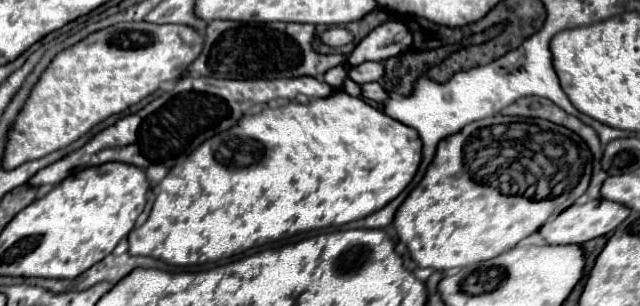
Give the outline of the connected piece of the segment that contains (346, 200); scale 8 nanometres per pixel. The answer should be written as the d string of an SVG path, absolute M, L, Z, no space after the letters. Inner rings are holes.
M339 65L327 71L324 75L324 81L333 87L333 93L329 97L323 99L311 99L307 105L299 105L299 103L289 103L277 109L263 109L255 115L247 115L243 117L235 127L213 135L211 139L207 139L203 145L199 145L187 161L175 165L169 175L153 187L155 193L155 203L153 209L149 213L149 219L139 227L133 229L129 233L129 253L131 255L145 255L145 257L153 257L153 259L161 259L165 263L175 263L175 265L197 265L197 263L209 263L209 261L219 261L219 259L227 259L233 257L237 253L243 253L251 247L263 245L263 243L271 243L277 239L285 239L291 235L297 235L301 231L311 231L311 229L323 229L329 226L341 226L349 221L357 221L363 219L375 211L379 211L381 207L385 207L389 201L393 201L413 179L419 163L421 163L421 139L419 133L395 119L391 119L389 115L381 113L379 109L371 107L369 103L365 103L361 97L351 97L343 91L343 81L348 76L345 66Z

